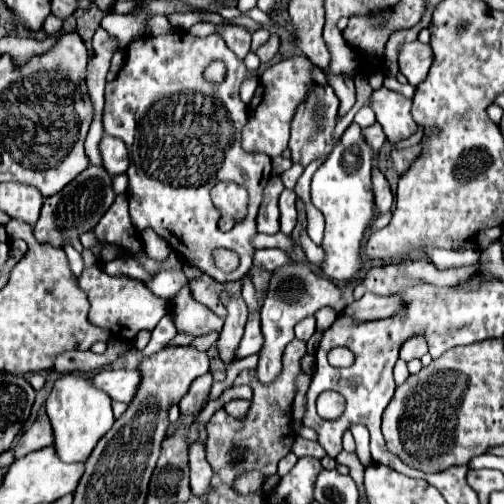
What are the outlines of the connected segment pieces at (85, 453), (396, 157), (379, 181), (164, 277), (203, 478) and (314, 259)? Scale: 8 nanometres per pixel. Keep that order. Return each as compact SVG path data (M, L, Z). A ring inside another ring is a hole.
M80 372L64 374L54 382L54 388L46 400L46 414L54 428L54 448L62 462L80 462L90 456L96 442L112 428L112 400L104 390L94 386L92 378L86 378Z
M418 142L410 148L404 148L404 150L398 150L398 148L392 150L392 164L394 164L394 170L398 172L398 176L402 176L412 166L412 162L418 158L418 154L422 152L420 144L422 142Z
M374 168L372 170L372 186L374 186L374 202L376 202L376 214L382 216L390 210L392 206L392 192L390 192L390 186L384 178L384 174Z
M162 272L158 276L154 276L152 280L146 280L144 284L156 294L156 296L162 296L162 298L172 298L176 294L178 288L182 288L186 282L186 276L182 272Z
M194 442L188 450L188 458L190 458L190 488L192 488L192 494L202 496L210 488L210 478L212 478L210 464L206 462L206 456L204 456L204 446L200 442Z
M302 232L302 248L304 248L306 258L310 260L310 264L314 264L314 266L322 266L322 262L324 262L324 250L318 248L318 246L308 238L306 232Z

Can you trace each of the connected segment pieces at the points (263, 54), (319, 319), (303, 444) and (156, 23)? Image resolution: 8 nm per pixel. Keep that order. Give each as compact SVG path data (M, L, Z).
M272 34L272 36L268 38L268 42L262 44L262 46L256 50L260 62L262 62L262 64L268 64L268 62L276 56L278 46L280 46L280 36L278 36L278 34Z
M324 307L324 310L316 312L314 315L316 318L316 329L317 331L324 332L334 323L338 318L338 312L330 307Z
M298 436L298 438L294 440L292 452L294 452L296 456L314 456L314 458L322 458L322 456L326 456L326 452L320 448L318 442L306 440L306 438L302 438L302 436Z
M160 14L152 16L152 18L146 22L146 34L158 36L158 34L166 34L166 32L170 32L170 30L172 30L172 26L170 26L168 18L166 18L166 16L160 16Z

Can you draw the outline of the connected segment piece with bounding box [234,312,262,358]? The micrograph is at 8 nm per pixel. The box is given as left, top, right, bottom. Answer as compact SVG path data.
M254 312L248 316L244 336L234 352L234 358L246 358L250 354L256 354L262 348L262 334L260 334L260 314Z

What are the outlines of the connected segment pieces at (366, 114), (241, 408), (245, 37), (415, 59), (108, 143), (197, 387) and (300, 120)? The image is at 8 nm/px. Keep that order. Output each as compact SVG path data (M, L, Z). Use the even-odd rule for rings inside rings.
M362 106L362 108L358 110L358 114L356 114L354 122L356 122L356 124L360 124L362 128L366 128L366 126L372 126L372 124L376 122L372 108L368 108L368 106Z
M230 400L228 404L224 404L224 410L232 416L232 418L244 418L250 410L250 400Z
M222 23L214 25L222 25L220 30L218 30L218 34L222 36L228 48L243 60L250 51L251 33L236 24Z
M418 40L404 44L400 48L400 56L398 56L400 72L408 78L408 82L412 86L418 86L426 80L432 60L434 60L434 54L432 54L430 44L422 44Z
M104 136L100 142L100 154L110 174L124 174L130 166L126 144L116 136Z
M210 372L198 376L198 378L190 384L188 394L180 400L180 404L178 404L180 410L182 410L182 412L188 412L188 414L194 412L194 410L200 410L200 408L202 408L202 402L206 400L206 394L208 394L210 386L212 386L212 374L210 374Z
M318 84L318 90L310 94L310 102L306 102L306 106L300 106L298 114L294 114L294 126L292 126L292 136L290 136L292 162L300 162L302 166L308 166L314 158L330 154L332 150L330 140L336 126L336 110L338 110L338 98L332 86Z

